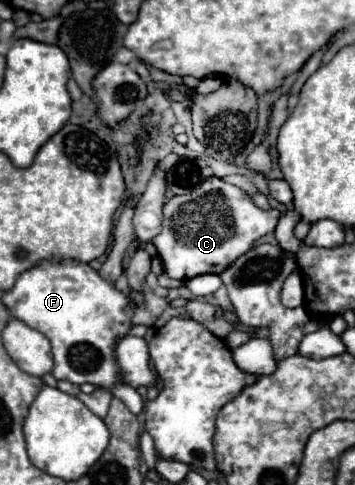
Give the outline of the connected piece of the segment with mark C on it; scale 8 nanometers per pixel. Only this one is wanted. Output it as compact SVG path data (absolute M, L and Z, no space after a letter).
M212 176L190 194L174 196L164 204L162 232L152 244L156 246L164 272L170 278L190 280L200 274L220 274L238 256L246 254L258 238L274 232L278 218L280 212L276 208L262 210L244 190Z

